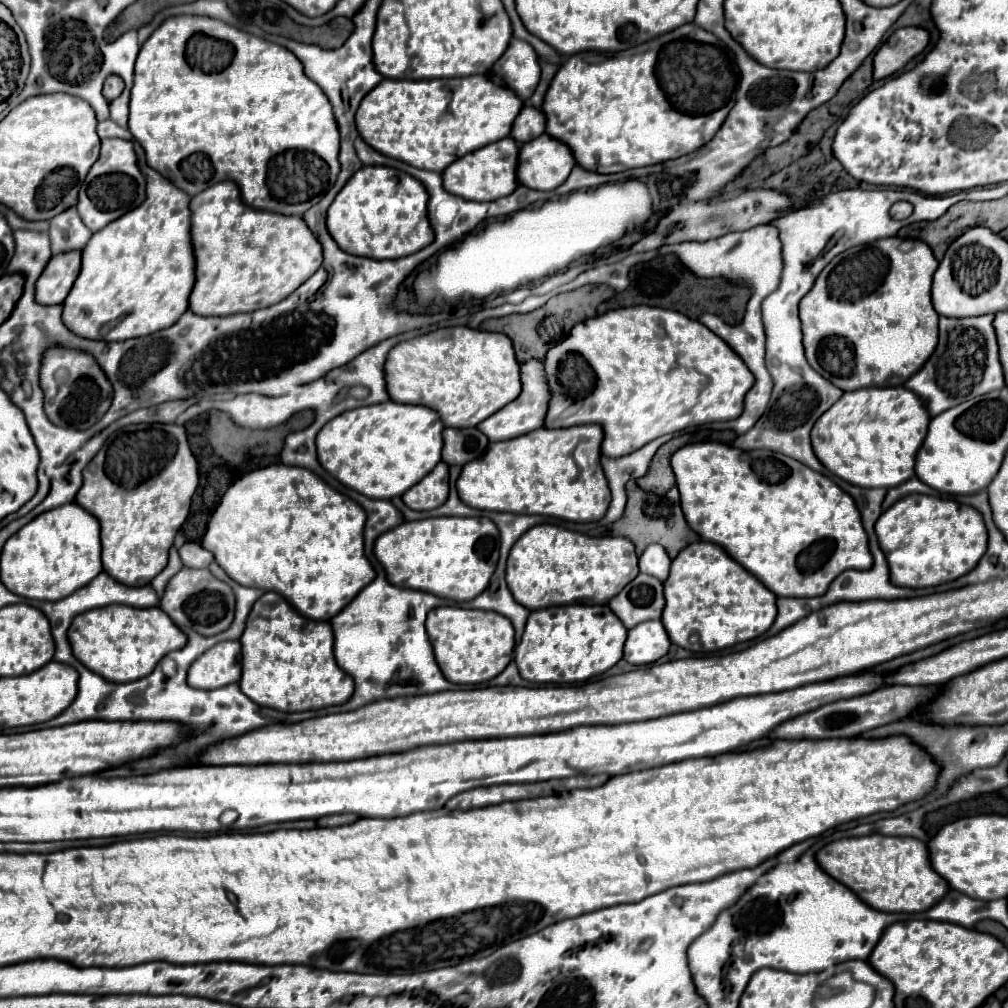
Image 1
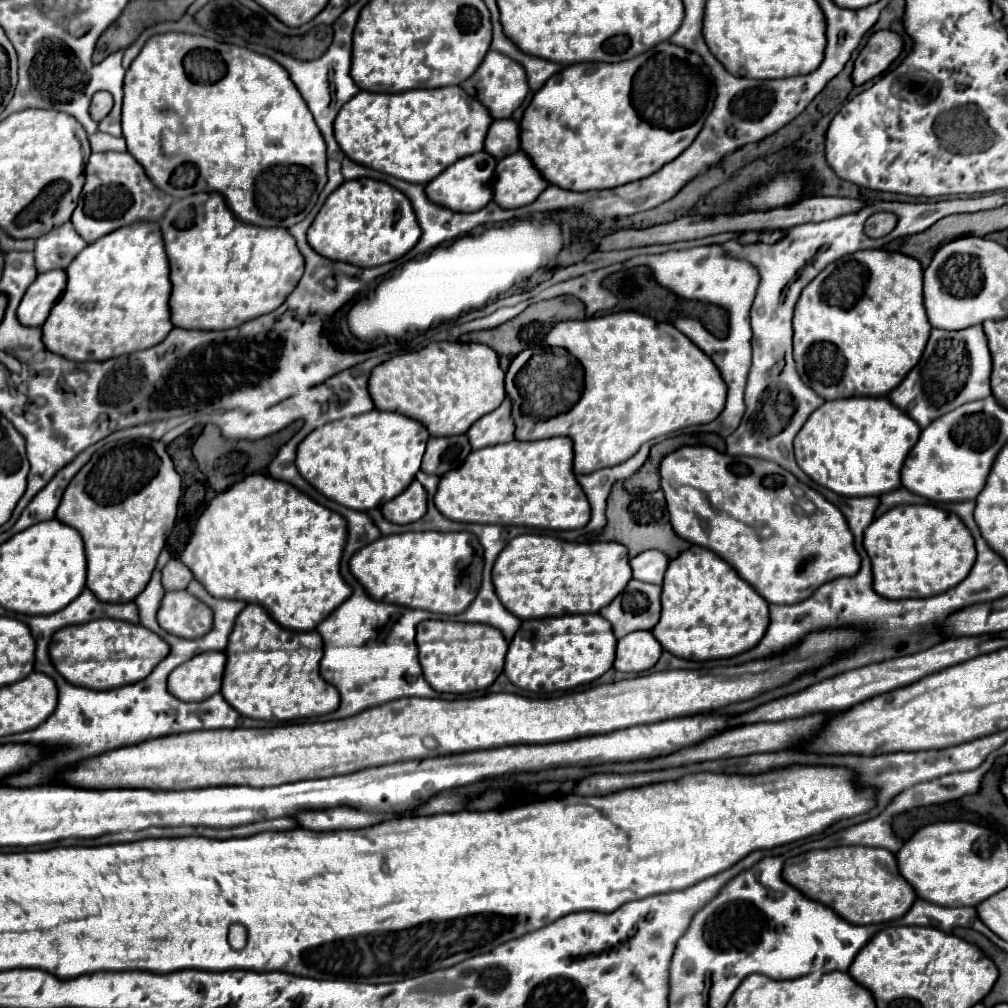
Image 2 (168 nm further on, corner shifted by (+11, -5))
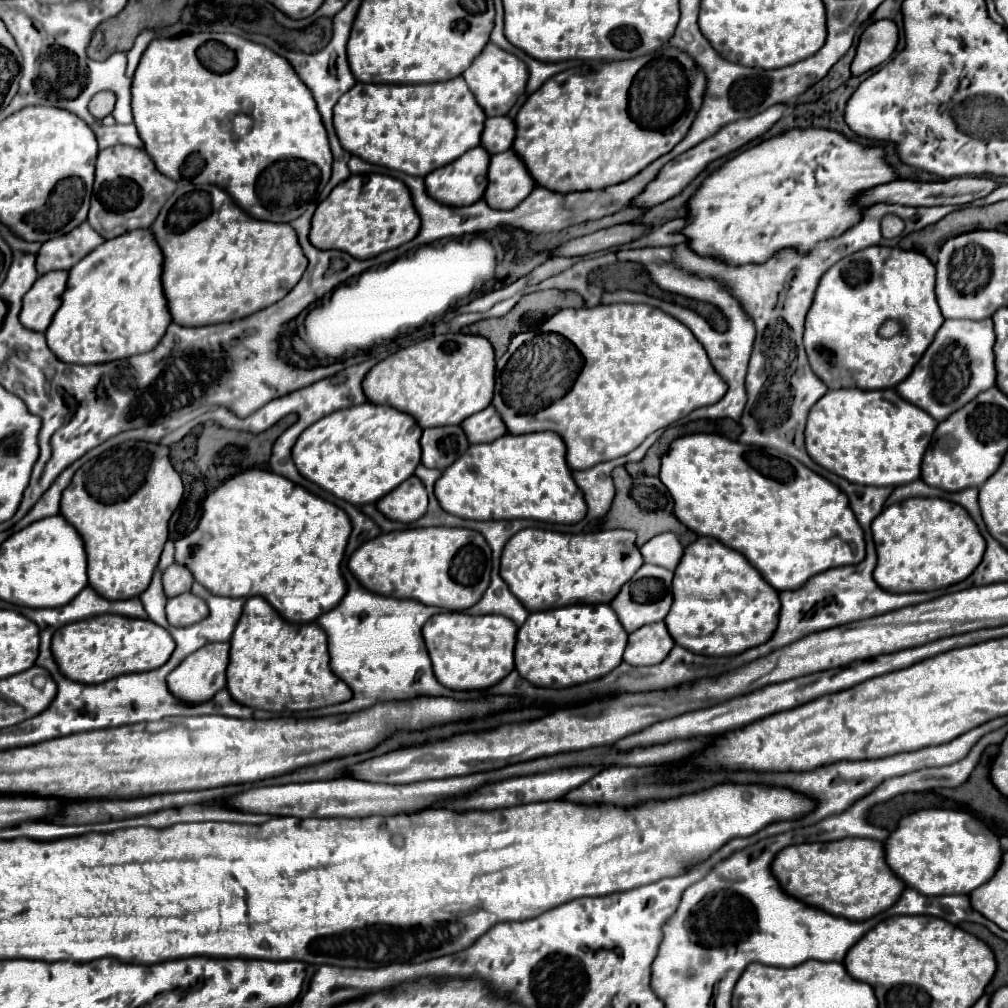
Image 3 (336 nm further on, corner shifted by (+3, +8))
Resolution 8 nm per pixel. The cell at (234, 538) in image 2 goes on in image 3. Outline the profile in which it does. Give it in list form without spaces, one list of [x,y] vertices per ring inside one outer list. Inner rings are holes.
[[[252,468],[226,480],[206,496],[196,530],[176,542],[176,560],[186,564],[194,574],[194,580],[214,594],[226,594],[232,598],[262,596],[288,622],[306,624],[314,622],[326,610],[332,610],[346,594],[346,580],[340,564],[350,530],[352,524],[348,514],[336,504],[308,492],[280,474]]]

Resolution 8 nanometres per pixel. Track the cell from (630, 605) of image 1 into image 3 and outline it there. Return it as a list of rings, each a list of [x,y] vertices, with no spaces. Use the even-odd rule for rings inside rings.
[[[644,564],[630,582],[626,582],[626,586],[622,586],[622,590],[618,592],[618,596],[610,602],[610,606],[616,610],[622,626],[626,628],[626,632],[634,632],[644,624],[652,624],[652,622],[660,622],[666,618],[670,606],[672,606],[672,592],[670,592],[670,584],[672,584],[672,572],[654,564]]]

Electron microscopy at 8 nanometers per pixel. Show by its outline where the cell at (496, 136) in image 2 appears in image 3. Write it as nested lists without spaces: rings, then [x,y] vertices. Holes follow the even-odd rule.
[[[494,116],[486,120],[482,132],[482,146],[490,154],[498,154],[512,148],[514,138],[516,138],[516,124],[510,116]]]

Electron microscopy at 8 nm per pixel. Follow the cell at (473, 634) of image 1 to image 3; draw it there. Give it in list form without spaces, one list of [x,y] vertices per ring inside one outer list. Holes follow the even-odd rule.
[[[442,612],[424,624],[422,634],[438,682],[452,690],[482,690],[498,684],[514,668],[516,630],[516,624],[506,616]]]

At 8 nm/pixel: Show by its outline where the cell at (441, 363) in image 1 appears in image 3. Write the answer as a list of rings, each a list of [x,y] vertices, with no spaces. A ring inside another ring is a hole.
[[[442,334],[378,362],[364,378],[364,392],[374,404],[388,404],[414,416],[422,428],[448,426],[492,404],[494,374],[496,356],[490,340],[474,334]]]

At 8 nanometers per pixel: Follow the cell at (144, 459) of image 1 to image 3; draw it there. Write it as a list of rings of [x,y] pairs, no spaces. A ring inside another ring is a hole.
[[[124,442],[76,470],[70,486],[62,492],[60,514],[74,526],[86,544],[88,584],[108,600],[126,600],[142,594],[158,566],[160,552],[168,540],[168,520],[180,506],[184,484],[170,462],[170,448],[154,442]]]

